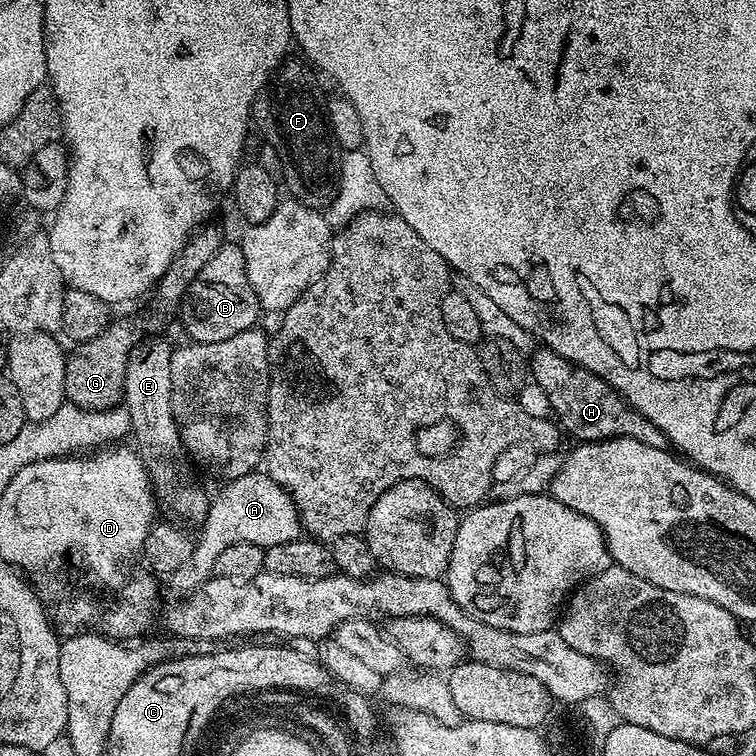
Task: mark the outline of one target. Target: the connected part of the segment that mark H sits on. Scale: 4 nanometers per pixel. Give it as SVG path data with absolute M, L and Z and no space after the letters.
M537 347L530 357L530 376L535 384L542 386L546 398L550 398L552 416L558 421L559 427L567 435L569 432L577 436L577 441L638 438L646 442L646 446L665 447L664 435L645 416L634 411L620 393L598 378L598 374L562 358L554 349Z

